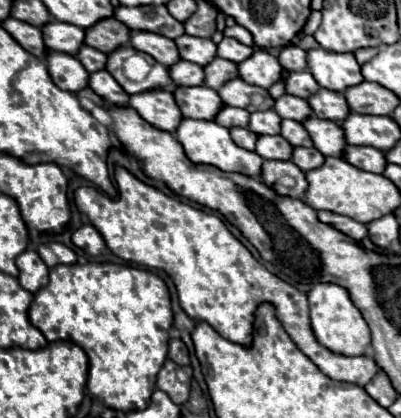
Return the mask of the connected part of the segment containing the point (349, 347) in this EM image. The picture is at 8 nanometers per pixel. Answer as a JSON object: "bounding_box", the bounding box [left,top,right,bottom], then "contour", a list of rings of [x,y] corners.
{"bounding_box":[308,283,370,355],"contour":[[[318,283],[308,293],[310,301],[310,325],[316,339],[330,351],[340,355],[362,355],[370,345],[370,329],[362,319],[362,313],[352,303],[350,293],[336,283]]]}

